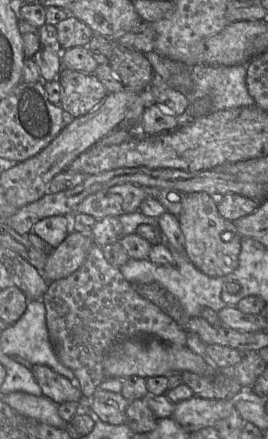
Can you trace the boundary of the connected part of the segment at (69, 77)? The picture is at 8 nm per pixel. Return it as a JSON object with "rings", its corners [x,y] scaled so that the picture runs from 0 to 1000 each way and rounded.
{"rings":[[[231,155],[213,182],[231,198],[220,239],[257,269],[295,267],[351,251],[403,214],[351,169]]]}

